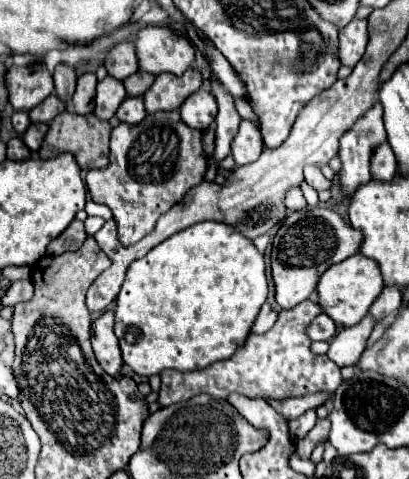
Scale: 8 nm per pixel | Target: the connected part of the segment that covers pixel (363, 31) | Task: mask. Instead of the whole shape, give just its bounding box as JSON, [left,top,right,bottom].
[339,18,369,66]

